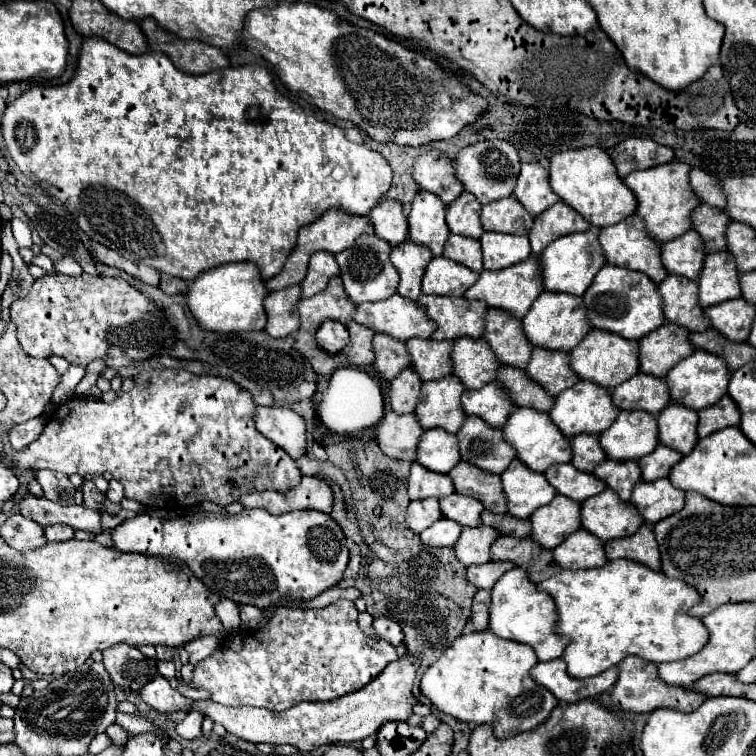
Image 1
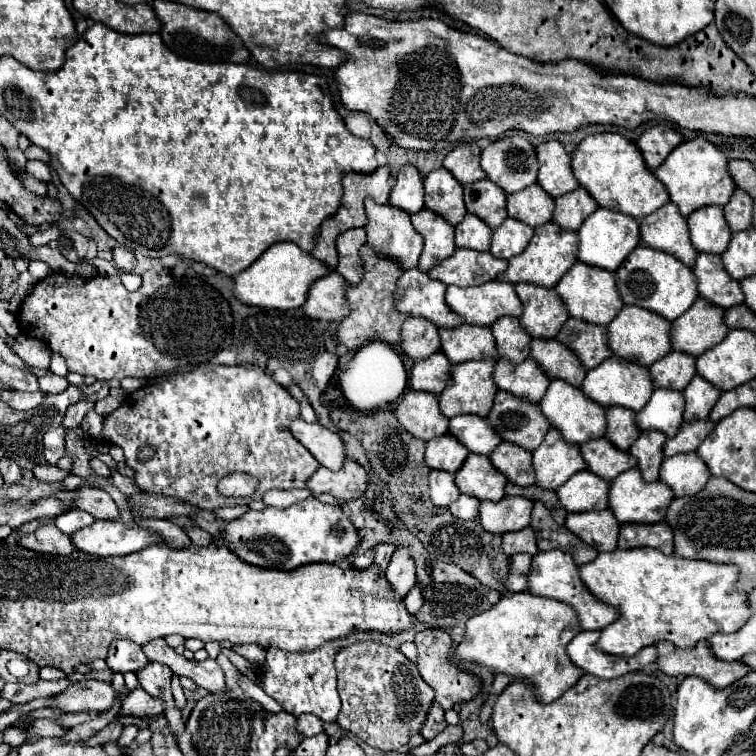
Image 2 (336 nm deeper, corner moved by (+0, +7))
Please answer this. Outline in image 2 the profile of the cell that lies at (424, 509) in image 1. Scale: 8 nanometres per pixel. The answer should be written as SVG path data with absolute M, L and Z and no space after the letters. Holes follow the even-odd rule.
M439 471L429 473L429 499L433 501L433 505L449 507L459 495L461 493L455 487L453 473L439 473Z

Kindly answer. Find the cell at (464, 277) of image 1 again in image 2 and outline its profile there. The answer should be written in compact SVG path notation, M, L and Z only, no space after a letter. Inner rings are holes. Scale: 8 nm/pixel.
M455 249L451 257L429 271L429 277L445 285L471 287L493 281L505 269L507 261L493 257L489 251L481 253L473 249Z

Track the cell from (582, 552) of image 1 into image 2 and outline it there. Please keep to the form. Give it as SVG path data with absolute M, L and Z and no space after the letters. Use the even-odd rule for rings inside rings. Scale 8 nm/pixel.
M609 509L589 513L569 513L565 525L571 533L593 545L597 551L613 551L617 547L619 523Z

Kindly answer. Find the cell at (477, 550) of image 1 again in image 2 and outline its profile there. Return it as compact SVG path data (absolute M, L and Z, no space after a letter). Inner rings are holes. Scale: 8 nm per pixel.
M503 497L501 501L483 501L479 509L479 521L487 533L505 535L521 531L529 525L533 501L525 497Z

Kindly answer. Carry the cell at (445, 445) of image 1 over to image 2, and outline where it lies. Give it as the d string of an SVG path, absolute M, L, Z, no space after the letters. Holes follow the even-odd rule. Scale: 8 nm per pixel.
M457 415L449 419L449 435L475 455L487 455L501 443L501 437L487 425L487 419L477 415Z

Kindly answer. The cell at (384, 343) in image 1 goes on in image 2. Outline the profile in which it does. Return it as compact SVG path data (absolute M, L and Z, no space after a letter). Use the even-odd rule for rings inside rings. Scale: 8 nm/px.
M407 317L401 327L401 353L411 359L425 359L439 351L441 341L437 327L421 317Z

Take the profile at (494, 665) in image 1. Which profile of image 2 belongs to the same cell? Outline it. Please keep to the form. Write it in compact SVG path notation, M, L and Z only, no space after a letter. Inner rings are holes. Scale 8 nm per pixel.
M527 591L509 593L503 595L497 605L467 621L467 629L463 641L455 649L455 657L459 661L487 667L493 673L529 681L537 701L551 703L569 687L573 687L575 681L583 675L581 669L571 665L565 653L565 647L577 633L577 617L569 605L533 597Z

